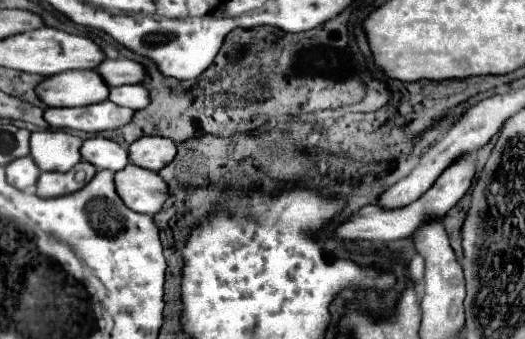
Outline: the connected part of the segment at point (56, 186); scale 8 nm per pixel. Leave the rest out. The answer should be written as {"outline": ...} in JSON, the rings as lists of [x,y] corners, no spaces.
{"outline":[[[81,160],[81,166],[71,168],[69,172],[63,172],[63,174],[61,172],[43,172],[37,180],[37,196],[53,198],[53,196],[75,192],[75,190],[83,188],[95,176],[95,172],[97,172],[97,168],[83,160]]]}

